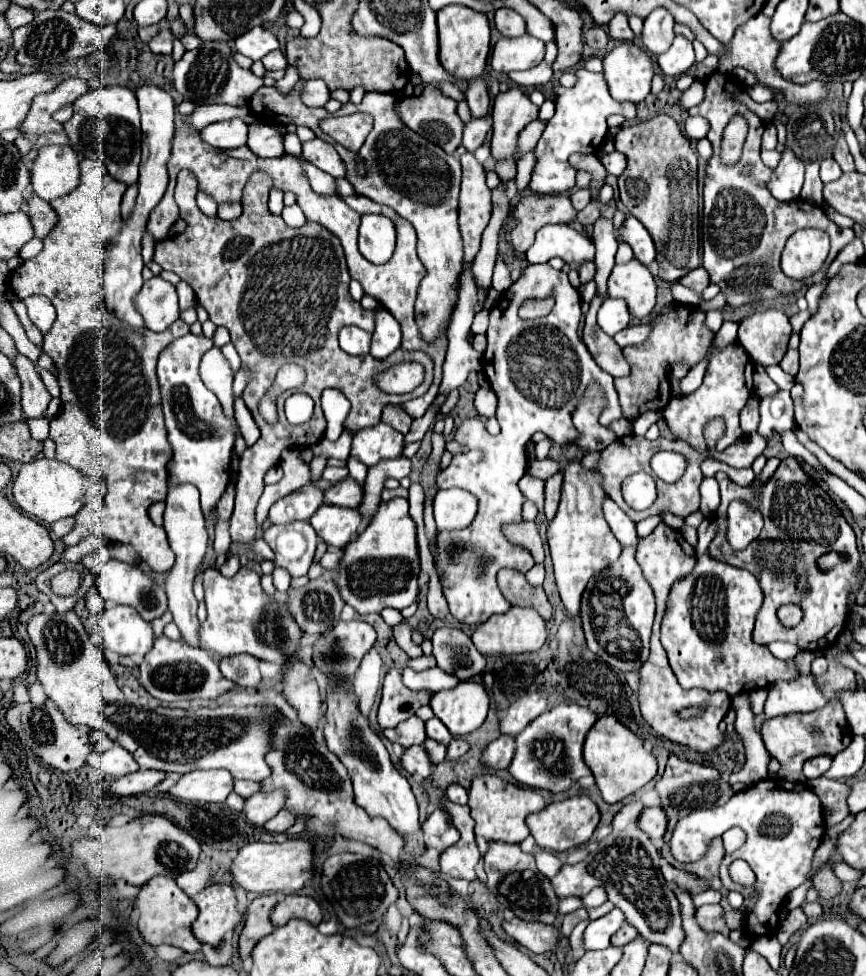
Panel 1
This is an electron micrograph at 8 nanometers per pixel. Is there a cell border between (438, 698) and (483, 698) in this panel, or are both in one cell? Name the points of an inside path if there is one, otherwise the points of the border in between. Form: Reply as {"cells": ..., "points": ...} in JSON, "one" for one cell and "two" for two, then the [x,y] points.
{"cells":"one","points":[[461,697]]}

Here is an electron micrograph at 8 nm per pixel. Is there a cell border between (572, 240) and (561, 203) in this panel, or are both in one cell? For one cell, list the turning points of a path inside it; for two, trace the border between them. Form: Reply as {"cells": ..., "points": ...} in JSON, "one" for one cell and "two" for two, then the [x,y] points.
{"cells":"two","points":[[522,256],[535,242],[536,234],[541,227],[550,224],[566,224]]}

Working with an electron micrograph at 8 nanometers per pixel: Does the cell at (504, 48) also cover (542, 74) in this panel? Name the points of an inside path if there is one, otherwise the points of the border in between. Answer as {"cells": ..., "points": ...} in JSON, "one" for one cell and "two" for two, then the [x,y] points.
{"cells":"two","points":[[508,74],[510,72],[513,72],[514,70],[527,70],[539,65],[539,63],[543,61],[546,53],[546,42]]}

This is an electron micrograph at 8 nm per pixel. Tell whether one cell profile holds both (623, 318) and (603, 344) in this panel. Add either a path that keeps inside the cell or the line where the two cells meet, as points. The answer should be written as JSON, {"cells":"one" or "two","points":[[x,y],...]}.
{"cells":"two","points":[[604,298],[603,304],[596,316],[597,325],[607,335],[613,337]]}

